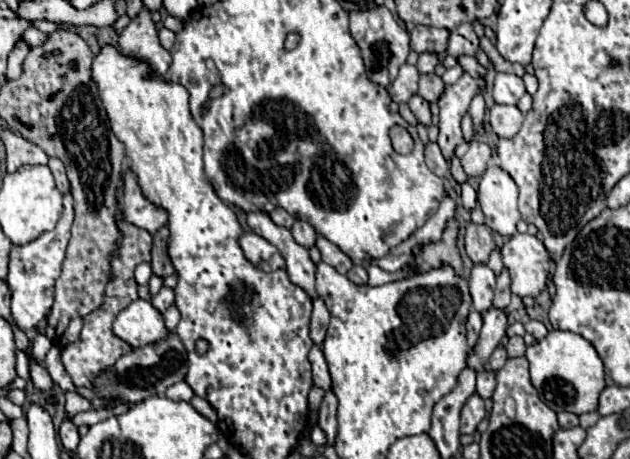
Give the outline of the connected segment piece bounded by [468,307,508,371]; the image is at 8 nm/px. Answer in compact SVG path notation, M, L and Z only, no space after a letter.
M492 307L484 311L482 317L484 317L484 327L478 339L478 347L474 347L468 355L468 367L474 367L476 371L482 369L482 363L488 363L488 357L500 345L508 327L508 313L504 309Z

